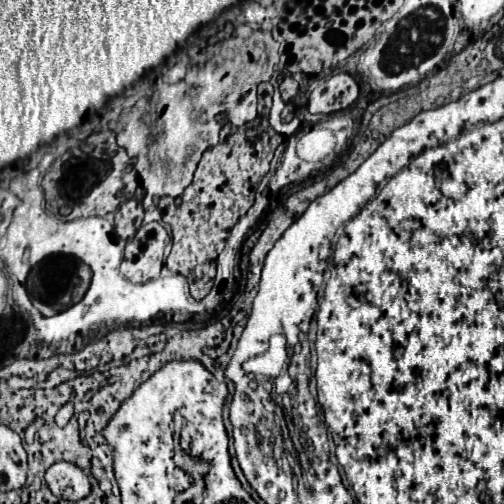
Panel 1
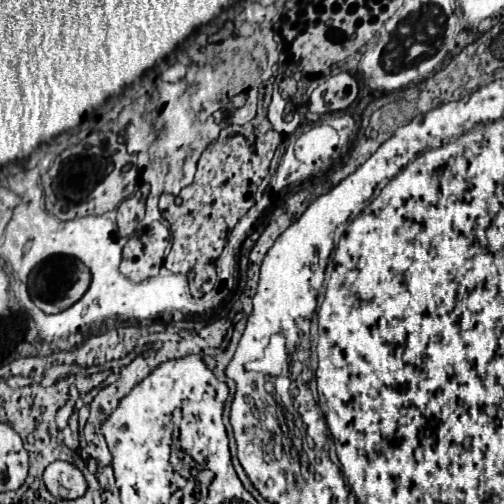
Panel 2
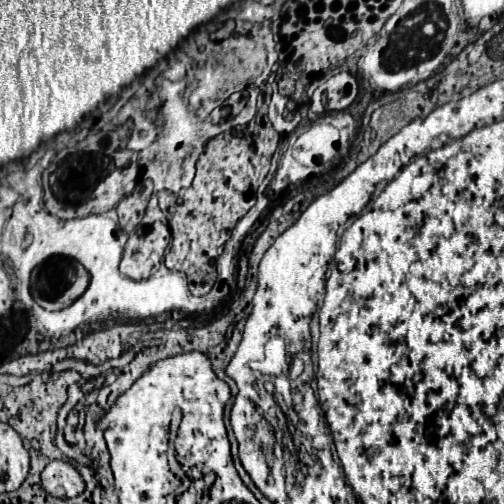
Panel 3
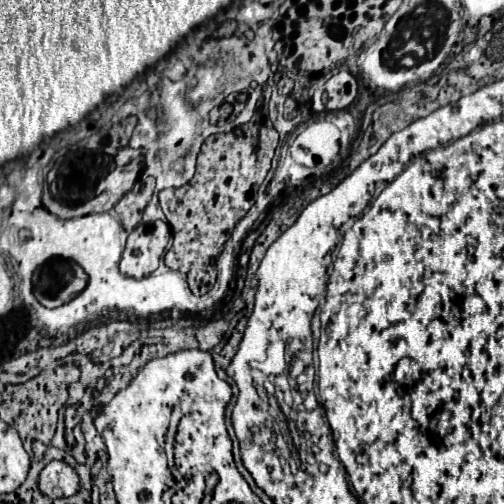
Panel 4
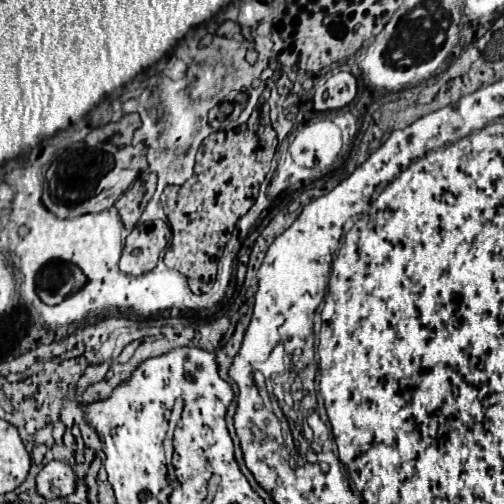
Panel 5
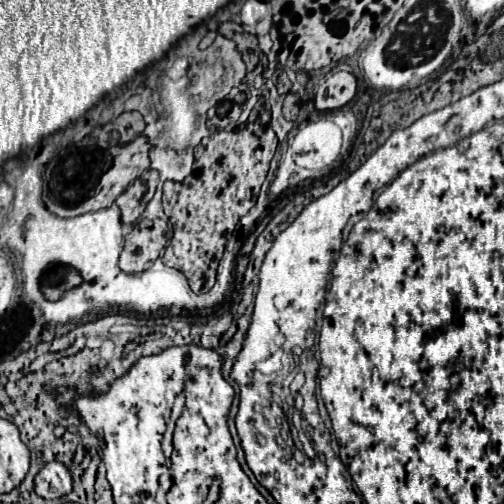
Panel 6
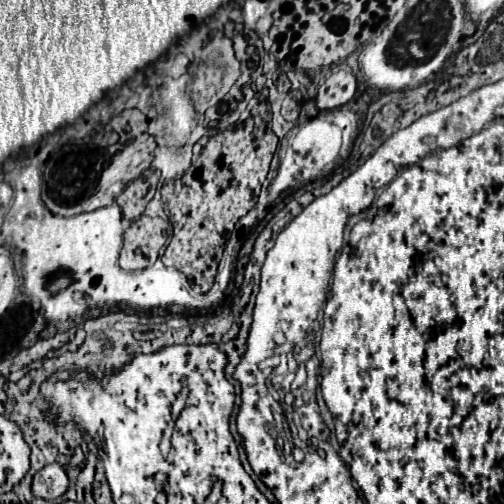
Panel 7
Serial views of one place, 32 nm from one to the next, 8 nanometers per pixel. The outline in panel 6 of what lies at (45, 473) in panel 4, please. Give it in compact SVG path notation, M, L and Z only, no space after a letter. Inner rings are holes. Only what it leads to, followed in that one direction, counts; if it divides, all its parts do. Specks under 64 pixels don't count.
M50 462L36 474L34 490L46 500L62 498L72 490L72 472L62 462Z

